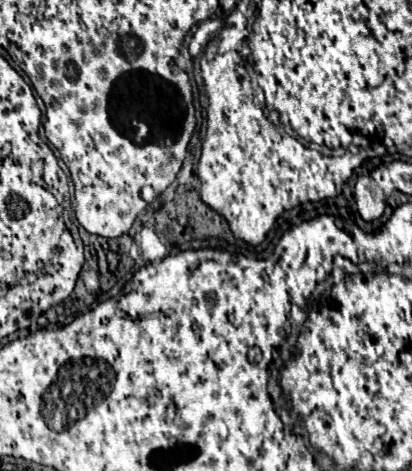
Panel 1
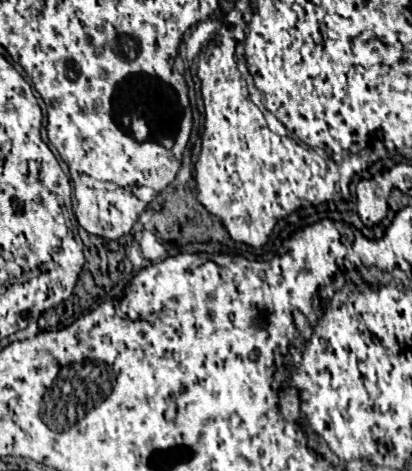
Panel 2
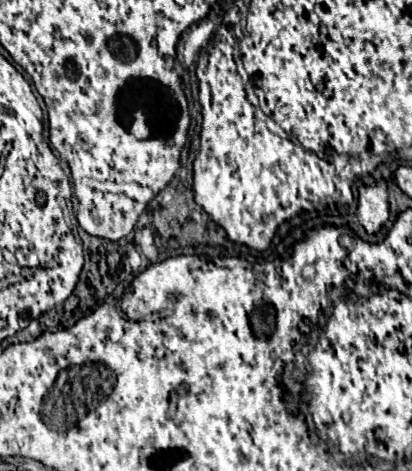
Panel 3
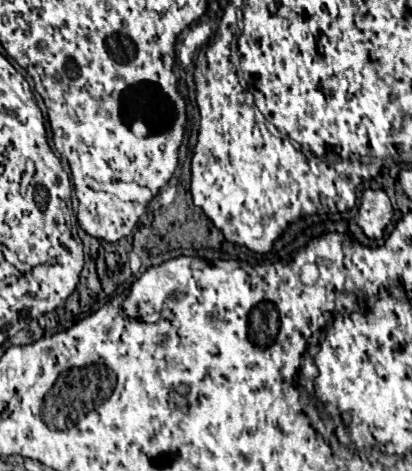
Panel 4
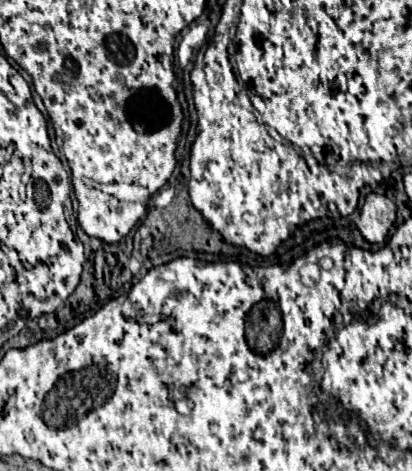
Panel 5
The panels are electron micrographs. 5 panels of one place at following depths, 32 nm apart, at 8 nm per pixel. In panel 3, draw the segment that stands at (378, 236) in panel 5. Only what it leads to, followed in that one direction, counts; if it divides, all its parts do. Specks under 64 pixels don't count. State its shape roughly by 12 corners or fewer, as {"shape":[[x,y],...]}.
{"shape":[[388,182],[358,188],[358,220],[374,234],[388,220]]}

